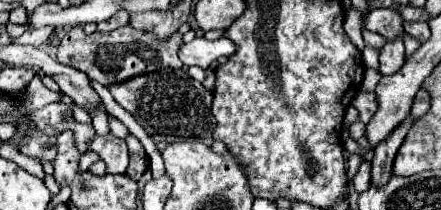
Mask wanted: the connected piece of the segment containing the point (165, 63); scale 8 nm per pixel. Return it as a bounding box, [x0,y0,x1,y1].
[56,25,182,85]

